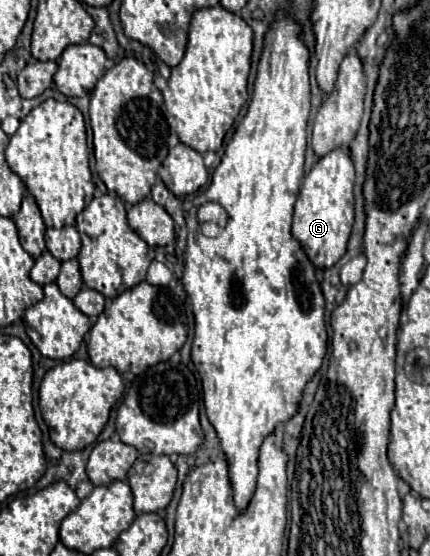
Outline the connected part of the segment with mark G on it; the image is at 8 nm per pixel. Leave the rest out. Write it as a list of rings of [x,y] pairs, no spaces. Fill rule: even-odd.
[[[339,146],[329,154],[317,158],[311,172],[305,174],[299,198],[295,202],[293,236],[303,244],[315,266],[327,268],[331,266],[331,262],[337,262],[347,250],[355,208],[353,186],[355,186],[355,168],[349,148],[345,146]]]

